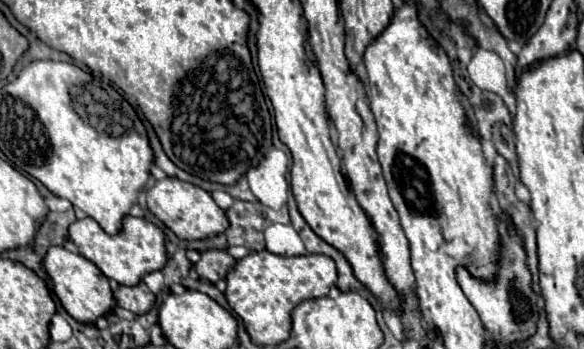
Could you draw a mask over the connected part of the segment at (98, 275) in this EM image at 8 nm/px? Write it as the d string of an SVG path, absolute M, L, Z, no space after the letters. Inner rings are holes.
M50 247L44 261L42 261L44 271L54 283L54 293L60 299L62 307L82 323L94 323L98 317L110 313L114 309L114 297L112 289L108 283L108 277L88 259L84 259L78 253L72 253L64 247Z

